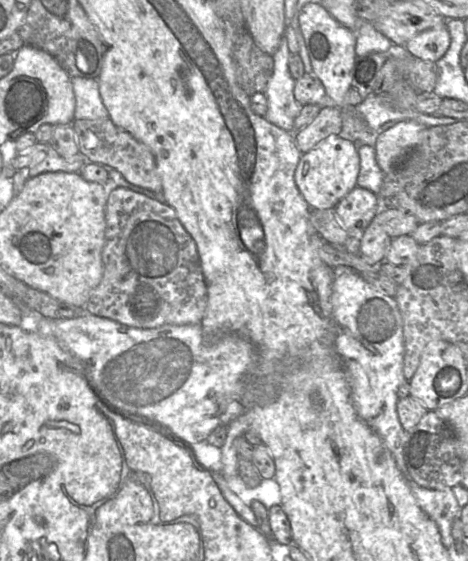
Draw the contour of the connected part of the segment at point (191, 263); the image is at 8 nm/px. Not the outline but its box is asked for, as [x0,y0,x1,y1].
[84,187,208,329]

